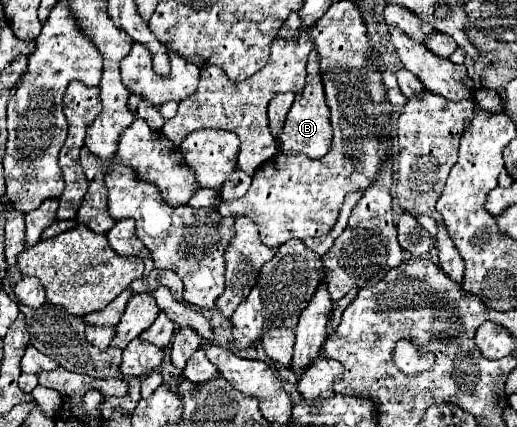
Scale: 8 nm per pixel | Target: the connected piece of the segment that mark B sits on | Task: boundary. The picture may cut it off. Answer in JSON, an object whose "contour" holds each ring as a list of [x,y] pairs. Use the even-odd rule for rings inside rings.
{"contour":[[[312,51],[308,55],[308,77],[306,77],[306,85],[304,89],[296,95],[286,123],[284,123],[284,133],[278,137],[280,149],[286,153],[304,153],[312,159],[322,157],[330,147],[332,147],[332,125],[328,119],[330,111],[324,99],[324,85],[322,85],[322,75],[320,75],[320,57],[316,55],[316,51]]]}

